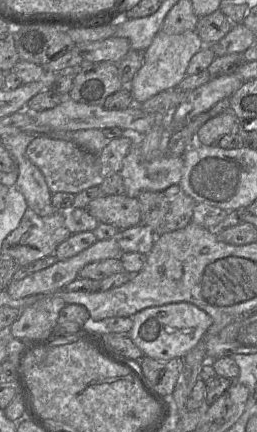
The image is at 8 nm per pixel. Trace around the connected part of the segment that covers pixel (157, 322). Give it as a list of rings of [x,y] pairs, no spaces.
[[[189,302],[169,303],[154,306],[137,312],[129,338],[142,351],[144,356],[159,361],[184,358],[203,338],[213,323],[213,318],[196,305]]]

